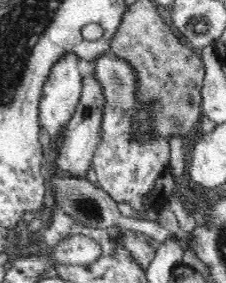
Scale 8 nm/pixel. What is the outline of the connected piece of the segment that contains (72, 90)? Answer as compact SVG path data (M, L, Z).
M68 52L50 72L46 86L42 88L40 124L42 130L54 140L60 140L64 126L74 116L82 96L82 58Z

